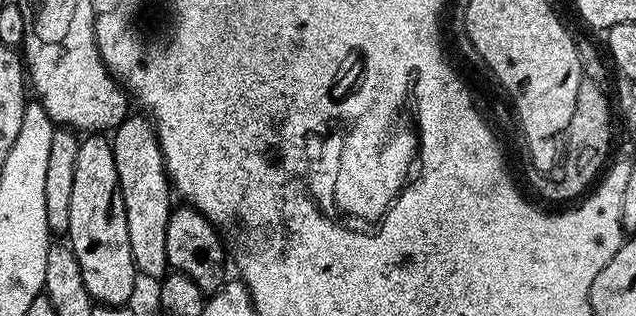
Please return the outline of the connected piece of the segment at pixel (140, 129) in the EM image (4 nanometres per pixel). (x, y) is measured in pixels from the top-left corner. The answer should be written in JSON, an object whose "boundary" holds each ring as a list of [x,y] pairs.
{"boundary":[[[128,115],[110,134],[113,163],[117,163],[117,183],[125,207],[125,223],[129,227],[129,247],[140,274],[154,279],[167,276],[165,231],[173,208],[173,186],[163,164],[163,152],[155,126],[146,116]]]}

